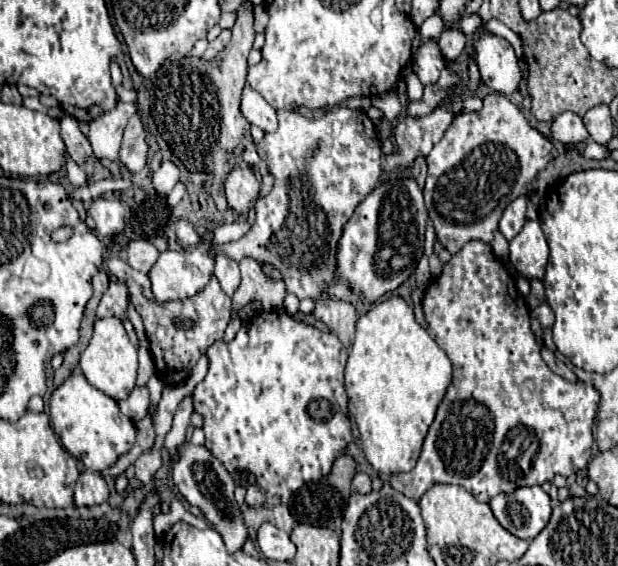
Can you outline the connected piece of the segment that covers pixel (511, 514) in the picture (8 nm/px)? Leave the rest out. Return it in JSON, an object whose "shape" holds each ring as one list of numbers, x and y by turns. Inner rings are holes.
{"shape":[[527,486,517,488,511,494,497,494,489,504,499,524,523,540,533,540,551,518,549,494,541,486]]}

